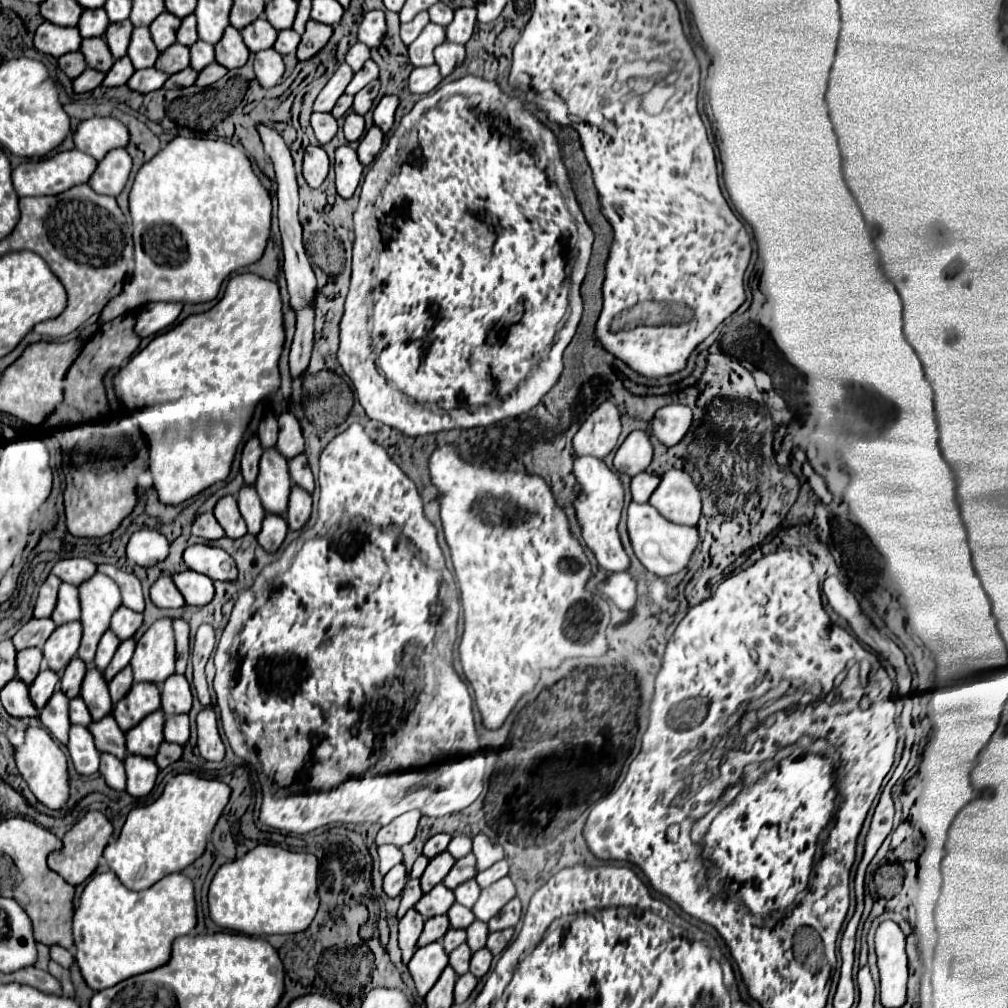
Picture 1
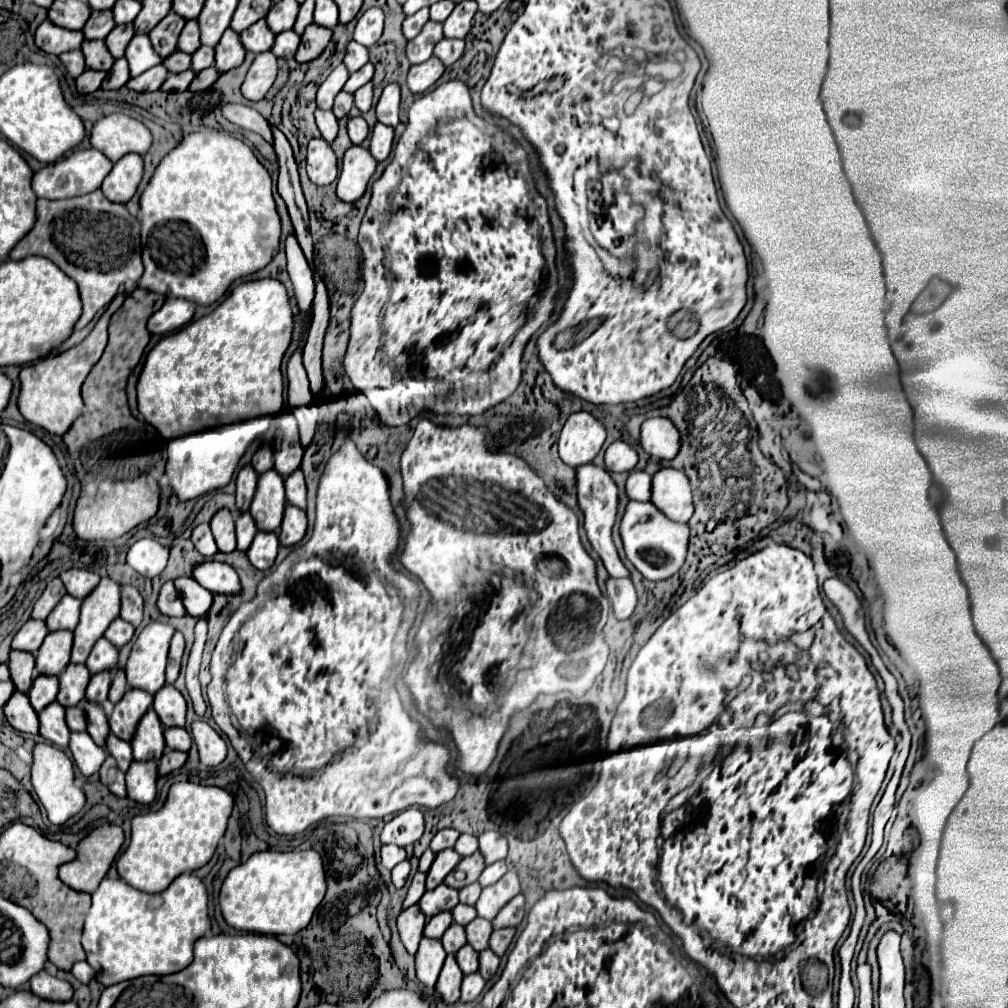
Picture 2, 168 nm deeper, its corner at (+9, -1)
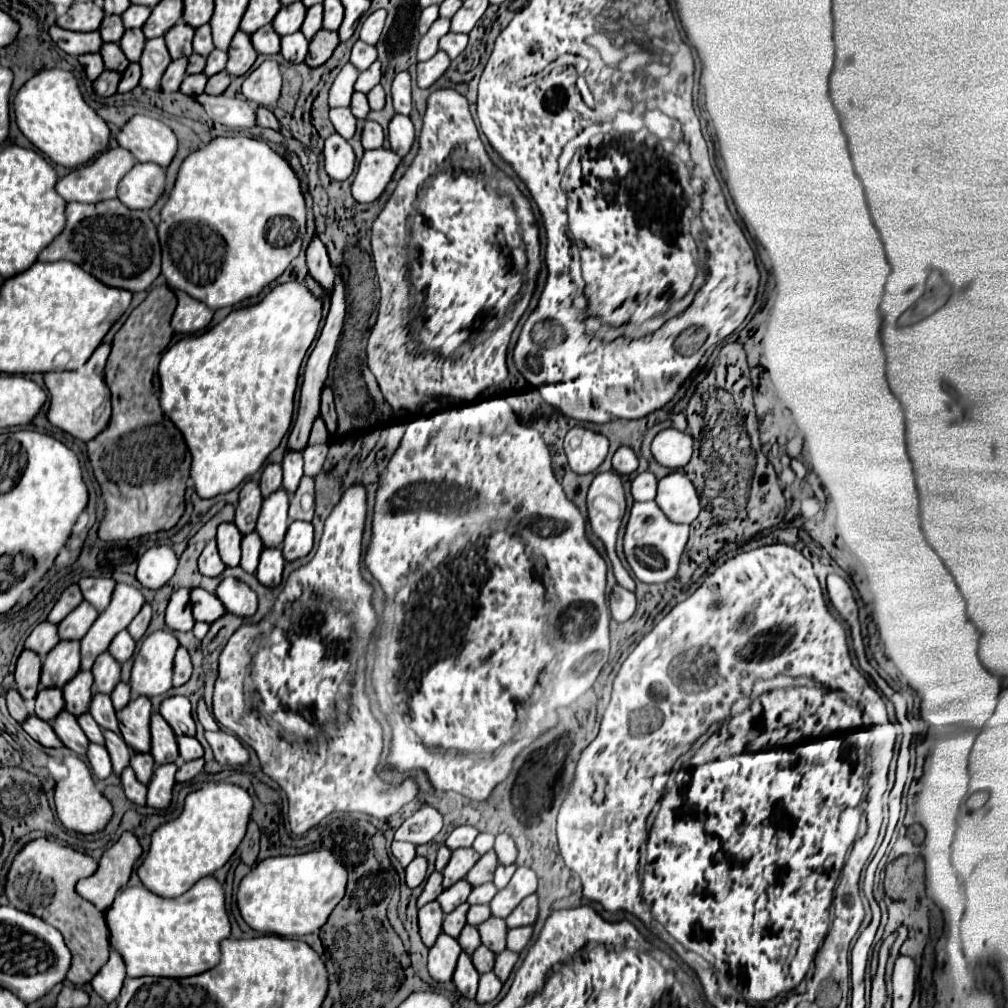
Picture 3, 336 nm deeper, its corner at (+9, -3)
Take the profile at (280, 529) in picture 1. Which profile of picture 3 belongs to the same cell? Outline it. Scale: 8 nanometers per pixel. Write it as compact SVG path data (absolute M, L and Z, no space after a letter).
M279 547L277 549L263 549L259 569L257 569L257 579L265 587L277 587L283 577L283 565L285 565L285 559L283 559Z

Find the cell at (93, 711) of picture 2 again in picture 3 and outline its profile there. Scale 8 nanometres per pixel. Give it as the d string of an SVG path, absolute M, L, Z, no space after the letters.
M105 731L105 747L111 755L111 763L113 763L113 769L115 769L115 775L121 775L125 767L129 767L129 757L131 757L131 749L129 745L125 745L123 737L117 735L117 733L111 733L111 731Z

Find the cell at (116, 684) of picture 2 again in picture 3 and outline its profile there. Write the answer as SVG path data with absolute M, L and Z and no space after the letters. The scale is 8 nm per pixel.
M119 683L119 685L113 689L113 693L111 693L111 701L113 701L115 711L121 711L121 709L131 701L129 685L127 685L127 683Z

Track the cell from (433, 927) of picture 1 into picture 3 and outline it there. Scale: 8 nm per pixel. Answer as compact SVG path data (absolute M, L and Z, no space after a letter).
M463 903L459 905L455 911L451 911L447 917L445 917L445 923L443 923L443 933L451 935L451 937L459 937L461 929L465 927L465 913L469 911L469 903Z

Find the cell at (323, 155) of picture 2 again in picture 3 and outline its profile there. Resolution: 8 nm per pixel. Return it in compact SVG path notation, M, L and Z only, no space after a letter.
M333 133L325 141L325 171L337 179L345 181L355 171L355 151L349 145L347 139L343 139L339 133Z

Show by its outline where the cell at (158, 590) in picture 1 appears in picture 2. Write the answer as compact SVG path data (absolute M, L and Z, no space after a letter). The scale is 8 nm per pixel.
M167 581L161 591L159 591L159 599L157 599L157 607L163 615L169 617L183 617L185 615L185 607L181 601L181 595L177 593L177 589L173 587L171 581Z

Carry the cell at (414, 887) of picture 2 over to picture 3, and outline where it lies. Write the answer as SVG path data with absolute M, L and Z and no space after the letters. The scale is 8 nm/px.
M435 871L435 873L429 875L429 879L427 879L427 883L425 883L425 889L423 889L421 897L417 899L417 907L423 907L423 905L427 905L429 901L435 901L435 897L439 897L439 895L443 893L441 881L443 881L443 873L437 873L437 871Z

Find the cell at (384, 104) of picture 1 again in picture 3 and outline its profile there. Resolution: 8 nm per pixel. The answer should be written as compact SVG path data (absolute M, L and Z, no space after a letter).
M401 71L393 85L391 85L391 97L393 97L393 107L397 113L409 115L413 105L411 105L411 75L409 71Z

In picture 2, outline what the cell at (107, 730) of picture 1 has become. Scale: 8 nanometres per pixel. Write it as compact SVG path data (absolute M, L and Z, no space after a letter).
M109 735L107 745L105 745L105 751L107 751L107 755L111 755L111 757L117 761L117 767L119 767L121 771L127 771L129 763L133 761L131 745L129 745L129 743L125 743L125 741Z

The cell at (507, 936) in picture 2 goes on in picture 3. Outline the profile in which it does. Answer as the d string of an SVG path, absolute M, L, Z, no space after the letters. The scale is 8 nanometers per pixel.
M533 925L531 927L509 929L509 933L507 933L507 949L511 949L511 951L523 951L527 947L531 935L533 935Z

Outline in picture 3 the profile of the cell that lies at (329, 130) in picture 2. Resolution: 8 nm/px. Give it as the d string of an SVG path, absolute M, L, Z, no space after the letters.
M331 109L329 111L329 117L331 117L331 123L335 125L337 133L351 139L355 135L355 129L357 129L357 119L353 117L351 109Z

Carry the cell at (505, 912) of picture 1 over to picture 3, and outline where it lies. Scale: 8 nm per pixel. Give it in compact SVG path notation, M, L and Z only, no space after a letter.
M529 895L521 901L521 905L505 921L509 927L525 927L525 925L533 925L537 921L537 913L539 913L537 895Z

